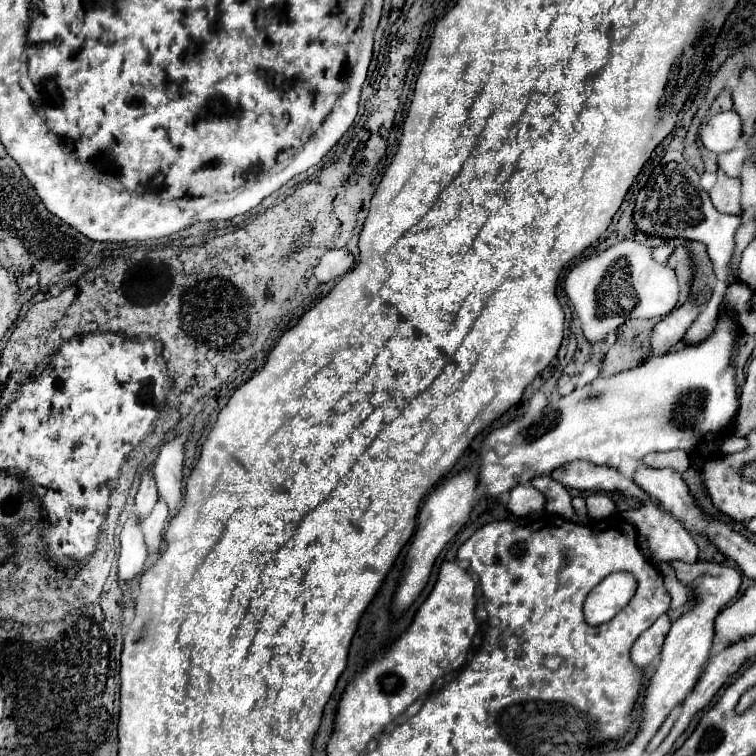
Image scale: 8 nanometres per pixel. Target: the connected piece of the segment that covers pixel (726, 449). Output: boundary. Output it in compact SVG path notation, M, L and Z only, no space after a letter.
M727 435L720 446L720 454L733 454L745 450L749 443L746 438Z

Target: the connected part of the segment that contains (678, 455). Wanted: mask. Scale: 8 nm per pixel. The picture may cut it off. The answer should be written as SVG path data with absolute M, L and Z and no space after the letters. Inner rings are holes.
M670 451L670 453L650 453L642 459L650 467L672 467L676 471L686 469L686 455L682 451Z

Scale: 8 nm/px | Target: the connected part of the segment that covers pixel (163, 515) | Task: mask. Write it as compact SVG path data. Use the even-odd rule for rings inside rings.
M158 501L158 505L152 509L152 513L146 517L146 521L142 523L144 529L144 537L148 543L148 553L156 553L160 551L160 547L164 545L164 529L166 529L166 521L168 521L168 507L164 505L164 501Z

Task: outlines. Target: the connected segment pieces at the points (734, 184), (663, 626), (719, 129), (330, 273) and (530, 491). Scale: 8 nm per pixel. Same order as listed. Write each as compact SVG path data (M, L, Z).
M718 169L718 181L710 189L710 199L712 199L714 207L720 213L740 215L742 213L740 195L742 195L740 179L730 179L726 173L722 173L722 169Z
M660 615L656 619L656 623L652 627L648 627L638 639L636 643L632 645L630 649L630 659L632 663L638 667L638 669L644 669L646 665L650 665L658 655L660 655L660 649L662 649L662 643L664 643L664 637L666 633L670 631L670 619L668 615Z
M724 111L710 117L710 121L700 131L700 139L704 147L716 155L736 149L742 139L740 115L734 111Z
M348 247L330 249L320 259L320 263L316 265L314 275L320 283L326 283L326 281L332 281L332 279L338 279L338 277L346 275L352 269L352 265L354 265L354 255L350 253Z
M530 483L514 487L508 497L508 509L516 517L530 517L532 513L540 513L544 511L544 505L546 505L546 495L534 489Z

